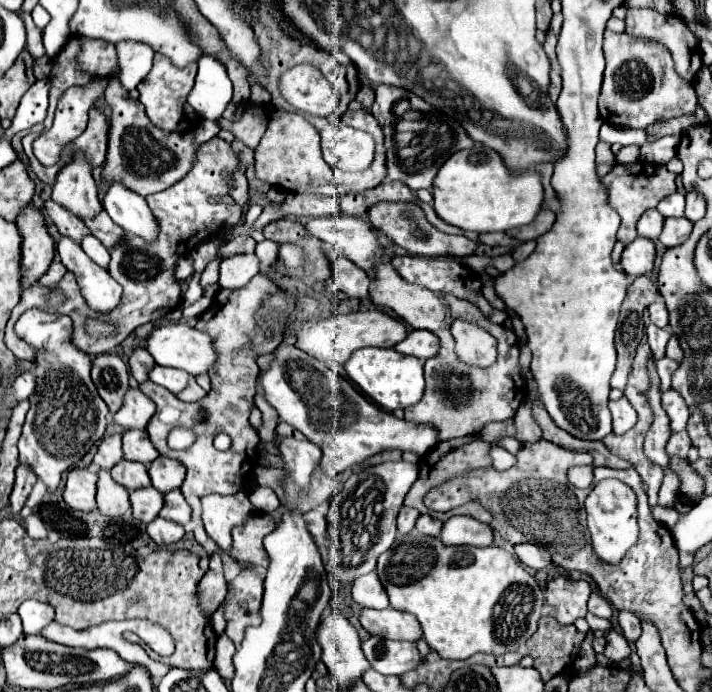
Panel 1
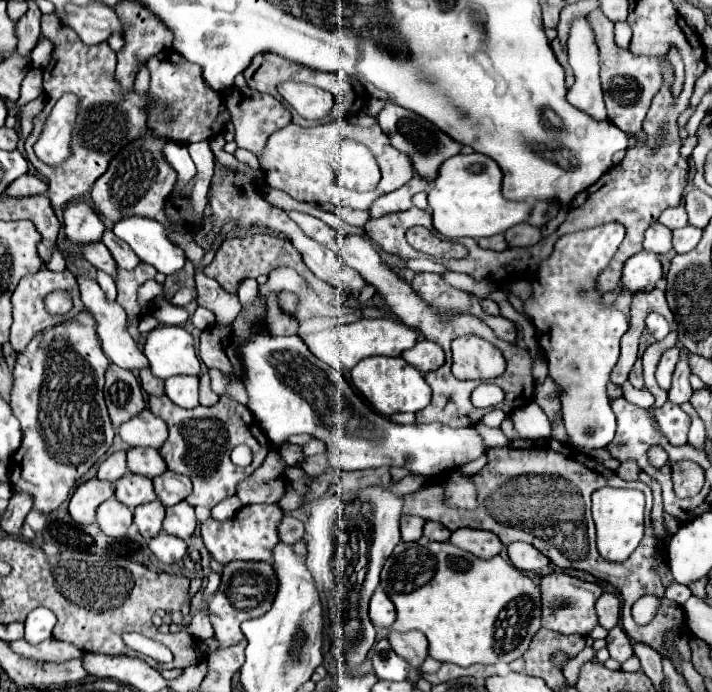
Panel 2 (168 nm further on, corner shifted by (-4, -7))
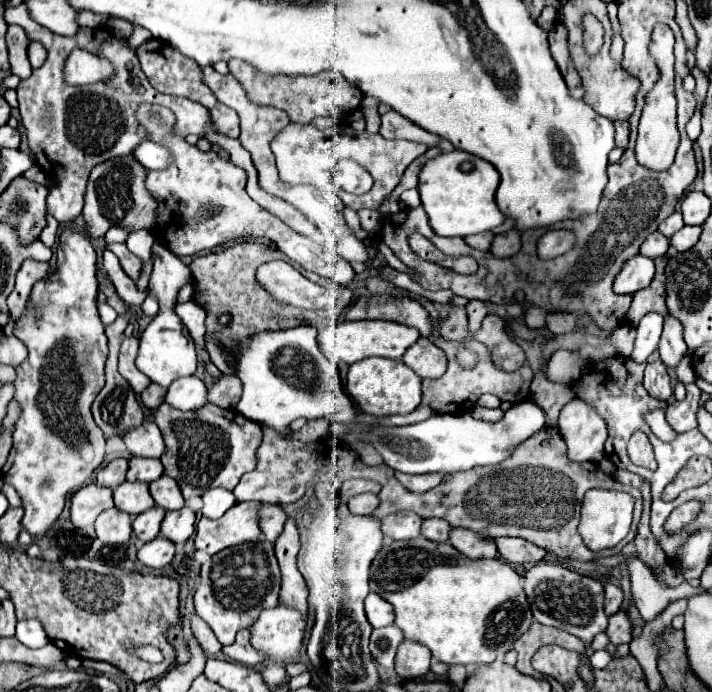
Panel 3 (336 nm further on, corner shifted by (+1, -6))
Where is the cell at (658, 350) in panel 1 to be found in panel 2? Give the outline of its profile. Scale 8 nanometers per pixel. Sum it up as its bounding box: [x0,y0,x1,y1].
[656,346,682,390]

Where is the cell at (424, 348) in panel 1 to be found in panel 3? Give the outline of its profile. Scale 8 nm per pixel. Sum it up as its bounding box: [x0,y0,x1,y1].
[403,337,447,379]

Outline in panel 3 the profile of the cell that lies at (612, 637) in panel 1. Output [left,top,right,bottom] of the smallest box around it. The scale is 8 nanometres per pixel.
[607,611,633,645]

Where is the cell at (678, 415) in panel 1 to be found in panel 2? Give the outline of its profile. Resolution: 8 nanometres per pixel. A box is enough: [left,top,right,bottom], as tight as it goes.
[668,352,692,404]

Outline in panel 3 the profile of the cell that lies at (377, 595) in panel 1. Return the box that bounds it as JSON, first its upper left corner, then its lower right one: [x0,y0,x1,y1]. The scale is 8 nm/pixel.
[365,593,395,627]

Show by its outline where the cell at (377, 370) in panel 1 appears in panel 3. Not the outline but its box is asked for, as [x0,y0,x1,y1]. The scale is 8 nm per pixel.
[347,357,421,417]

